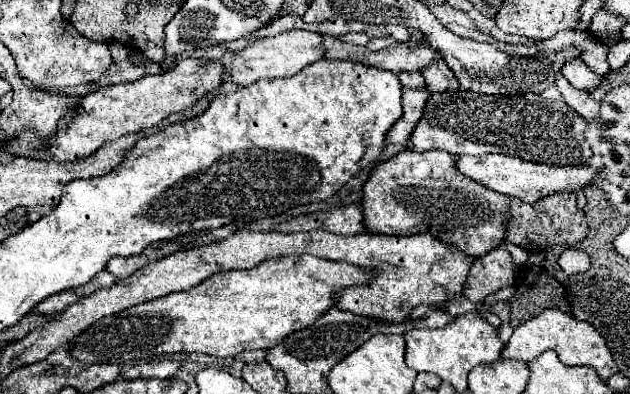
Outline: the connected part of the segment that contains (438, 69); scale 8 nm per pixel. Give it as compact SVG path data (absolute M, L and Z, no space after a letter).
M439 57L433 63L429 63L427 67L421 69L421 75L427 83L427 87L435 93L443 93L443 91L457 91L459 89L459 81L455 79L455 75L451 73L451 69L445 65L445 61Z

